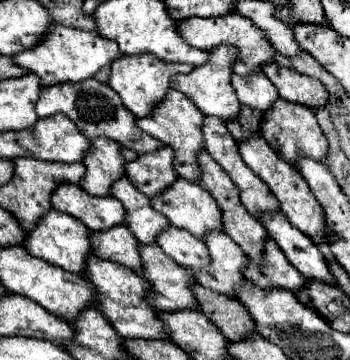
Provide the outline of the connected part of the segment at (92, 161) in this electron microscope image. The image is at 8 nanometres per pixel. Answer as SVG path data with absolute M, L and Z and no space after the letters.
M92 140L90 150L86 152L86 158L82 160L82 164L86 166L86 174L80 180L80 186L92 194L92 196L108 196L110 194L110 186L124 176L124 156L118 150L120 146L114 140Z

